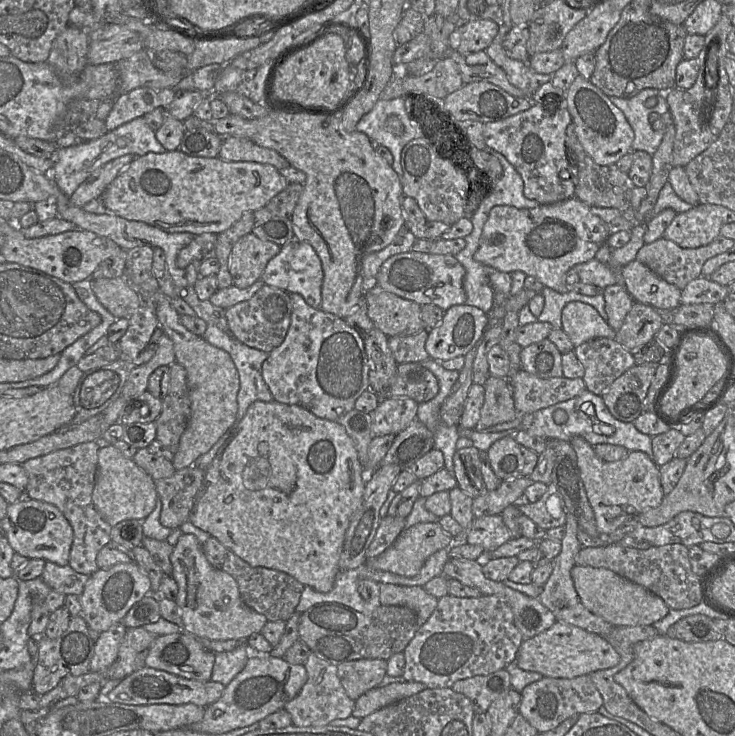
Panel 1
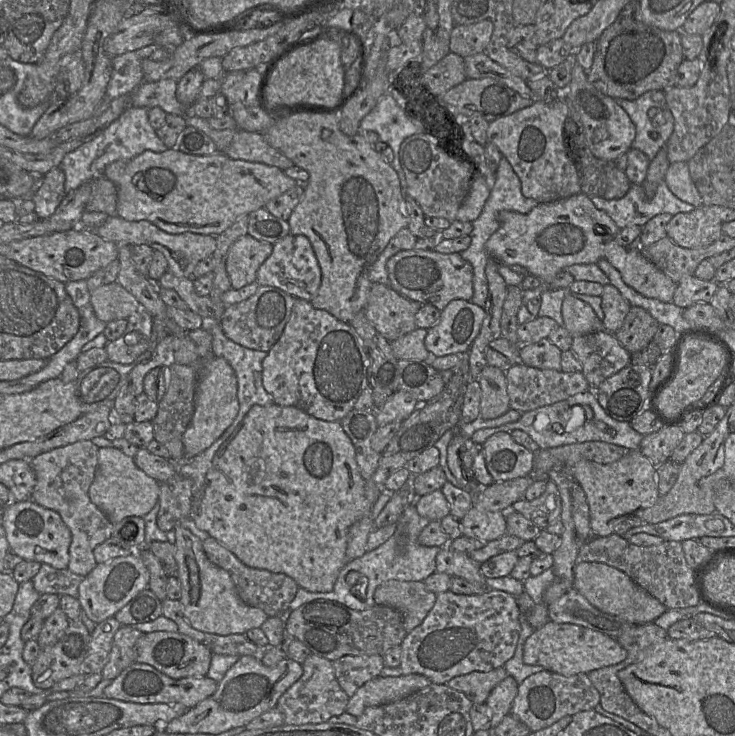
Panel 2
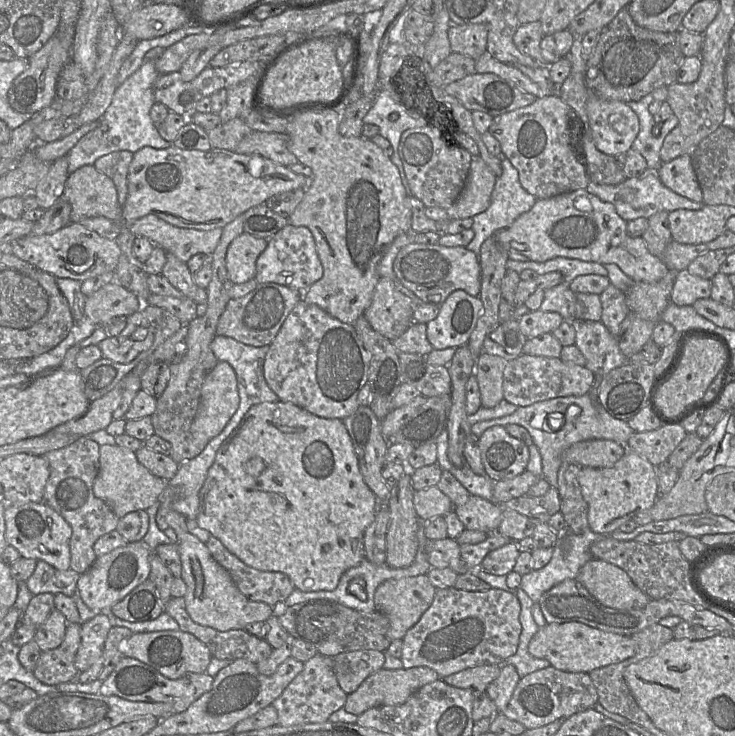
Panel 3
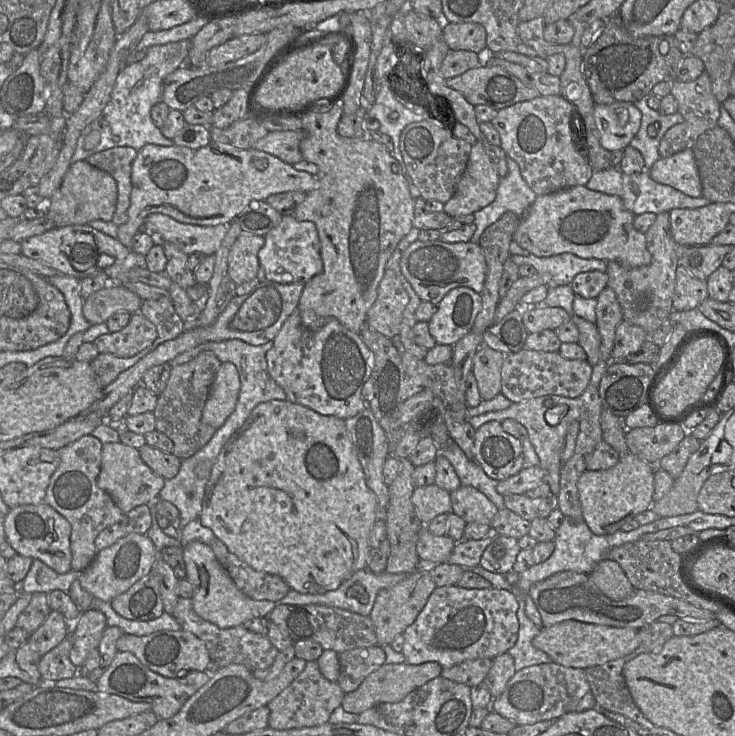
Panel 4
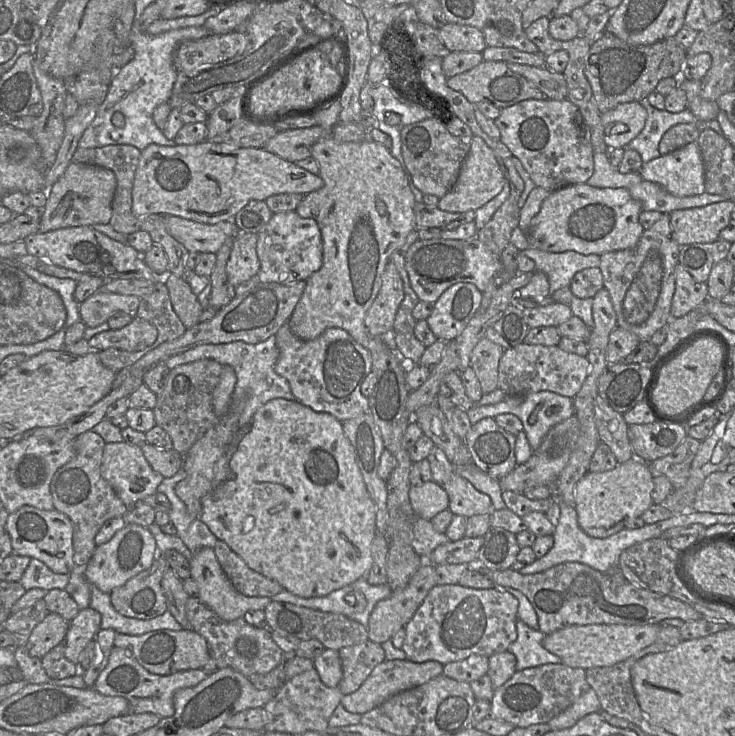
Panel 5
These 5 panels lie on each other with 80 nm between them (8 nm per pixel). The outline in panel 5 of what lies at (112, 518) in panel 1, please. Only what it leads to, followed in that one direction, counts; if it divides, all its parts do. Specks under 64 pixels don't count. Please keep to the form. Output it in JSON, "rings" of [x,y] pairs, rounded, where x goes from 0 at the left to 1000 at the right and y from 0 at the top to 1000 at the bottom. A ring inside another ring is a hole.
{"rings":[[[171,601],[146,602],[143,605],[139,618],[137,644],[152,660],[173,692],[195,677],[214,668],[215,660],[224,649],[207,637],[190,606]]]}

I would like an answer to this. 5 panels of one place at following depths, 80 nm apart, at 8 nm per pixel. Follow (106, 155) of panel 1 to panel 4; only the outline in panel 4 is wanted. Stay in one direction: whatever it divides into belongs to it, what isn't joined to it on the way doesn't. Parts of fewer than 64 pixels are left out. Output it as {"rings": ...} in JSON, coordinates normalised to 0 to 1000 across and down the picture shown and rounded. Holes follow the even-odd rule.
{"rings":[[[246,54],[220,61],[208,61],[200,65],[201,71],[193,82],[176,88],[169,88],[159,102],[150,136],[137,156],[129,164],[122,167],[107,186],[97,221],[117,217],[128,208],[156,200],[180,200],[189,205],[200,196],[211,196],[226,200],[237,197],[237,192],[226,188],[220,182],[219,175],[211,170],[204,154],[207,145],[220,137],[222,110],[224,105],[244,91],[253,88],[253,77],[259,64],[260,54]],[[128,177],[135,177],[137,179],[137,190],[128,202],[117,204],[114,201],[117,188]]]}

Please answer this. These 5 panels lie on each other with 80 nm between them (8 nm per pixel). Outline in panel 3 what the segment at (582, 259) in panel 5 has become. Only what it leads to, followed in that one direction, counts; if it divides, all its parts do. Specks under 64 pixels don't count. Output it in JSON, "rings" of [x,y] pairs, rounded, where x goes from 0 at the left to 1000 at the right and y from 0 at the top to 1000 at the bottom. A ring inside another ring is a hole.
{"rings":[[[758,349],[741,356],[705,355],[691,351],[690,365],[710,370],[714,365],[728,368],[731,374],[747,370],[762,370],[766,374],[766,385],[776,386],[784,376],[797,372],[826,375],[826,367],[820,359],[797,356],[786,352]]]}

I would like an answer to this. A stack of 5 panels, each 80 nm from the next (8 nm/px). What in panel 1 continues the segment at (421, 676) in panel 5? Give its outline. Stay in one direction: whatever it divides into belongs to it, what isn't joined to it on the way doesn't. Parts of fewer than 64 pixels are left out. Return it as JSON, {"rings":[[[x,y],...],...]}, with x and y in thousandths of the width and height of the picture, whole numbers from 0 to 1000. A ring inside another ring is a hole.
{"rings":[[[563,925],[535,927],[524,932],[510,933],[482,952],[479,973],[493,977],[527,958],[567,943],[577,936],[580,936],[578,929]]]}

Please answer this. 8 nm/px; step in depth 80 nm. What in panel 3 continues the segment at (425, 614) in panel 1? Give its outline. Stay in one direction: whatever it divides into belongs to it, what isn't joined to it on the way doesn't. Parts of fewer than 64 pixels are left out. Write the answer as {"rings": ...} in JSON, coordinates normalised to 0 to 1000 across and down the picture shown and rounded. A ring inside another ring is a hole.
{"rings":[[[580,780],[529,787],[513,798],[509,806],[509,826],[529,842],[527,865],[531,871],[548,870],[554,857],[570,844],[576,833],[585,825],[592,804],[593,799],[586,793]]]}

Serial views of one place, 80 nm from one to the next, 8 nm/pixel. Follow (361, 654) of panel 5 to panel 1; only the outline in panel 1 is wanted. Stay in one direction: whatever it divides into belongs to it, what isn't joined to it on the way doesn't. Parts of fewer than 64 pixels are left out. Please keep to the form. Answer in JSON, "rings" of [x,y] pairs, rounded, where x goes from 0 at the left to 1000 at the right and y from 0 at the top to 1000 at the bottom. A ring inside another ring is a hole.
{"rings":[[[488,895],[459,904],[459,918],[475,948],[483,952],[497,940],[516,932],[525,910],[525,897]]]}

